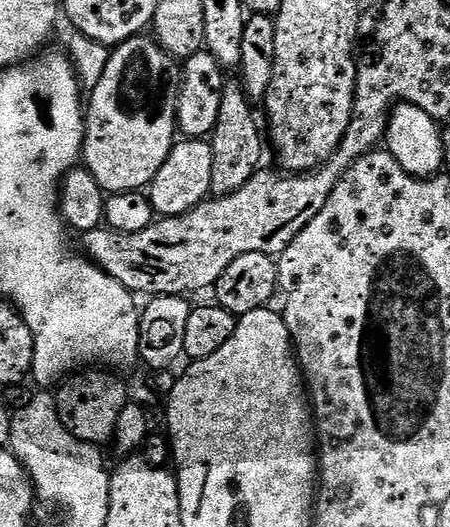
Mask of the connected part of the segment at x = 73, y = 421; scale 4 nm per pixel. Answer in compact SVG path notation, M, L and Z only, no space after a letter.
M79 371L66 378L54 394L57 415L72 436L93 446L102 446L102 441L110 442L115 436L118 416L129 404L129 397L123 385L107 371Z

